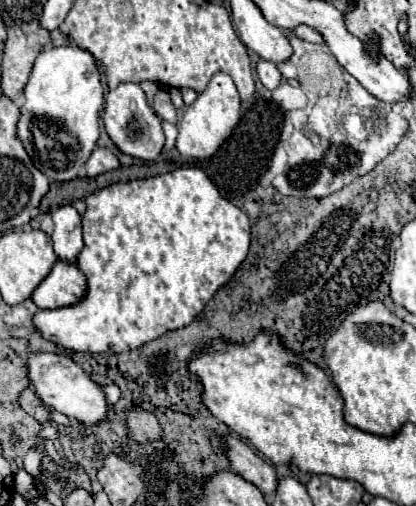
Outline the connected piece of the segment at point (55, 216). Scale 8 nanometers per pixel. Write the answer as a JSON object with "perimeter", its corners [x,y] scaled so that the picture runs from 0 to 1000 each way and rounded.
{"perimeter":[[[154,405],[125,421],[125,437],[130,437],[125,480],[139,516],[183,520],[183,508],[202,488],[192,421],[173,405]]]}

